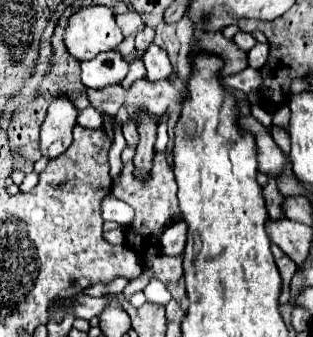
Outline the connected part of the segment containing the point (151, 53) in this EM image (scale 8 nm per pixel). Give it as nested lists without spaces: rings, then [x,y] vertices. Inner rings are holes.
[[[150,45],[146,49],[144,55],[144,65],[146,65],[146,77],[150,81],[160,81],[160,79],[168,79],[172,75],[172,63],[168,59],[168,53],[164,49],[160,49],[158,45]]]

